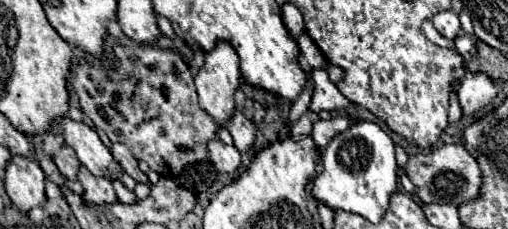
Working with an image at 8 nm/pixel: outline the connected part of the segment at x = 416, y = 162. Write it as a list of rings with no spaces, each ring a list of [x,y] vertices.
[[[437,144],[433,150],[423,150],[413,156],[409,156],[405,164],[405,174],[415,186],[415,196],[423,202],[435,202],[435,204],[451,204],[459,206],[461,202],[467,202],[471,198],[477,198],[479,194],[479,166],[475,158],[461,146],[461,144]]]

